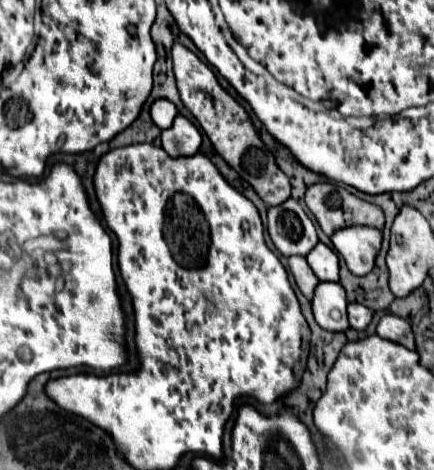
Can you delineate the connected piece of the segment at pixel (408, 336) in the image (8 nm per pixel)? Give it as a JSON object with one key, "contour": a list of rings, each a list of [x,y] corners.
{"contour":[[[384,315],[382,321],[378,323],[378,329],[376,333],[382,337],[382,339],[388,339],[388,341],[394,341],[394,343],[400,343],[408,349],[416,349],[416,341],[414,341],[414,331],[410,327],[410,323],[398,315]]]}

